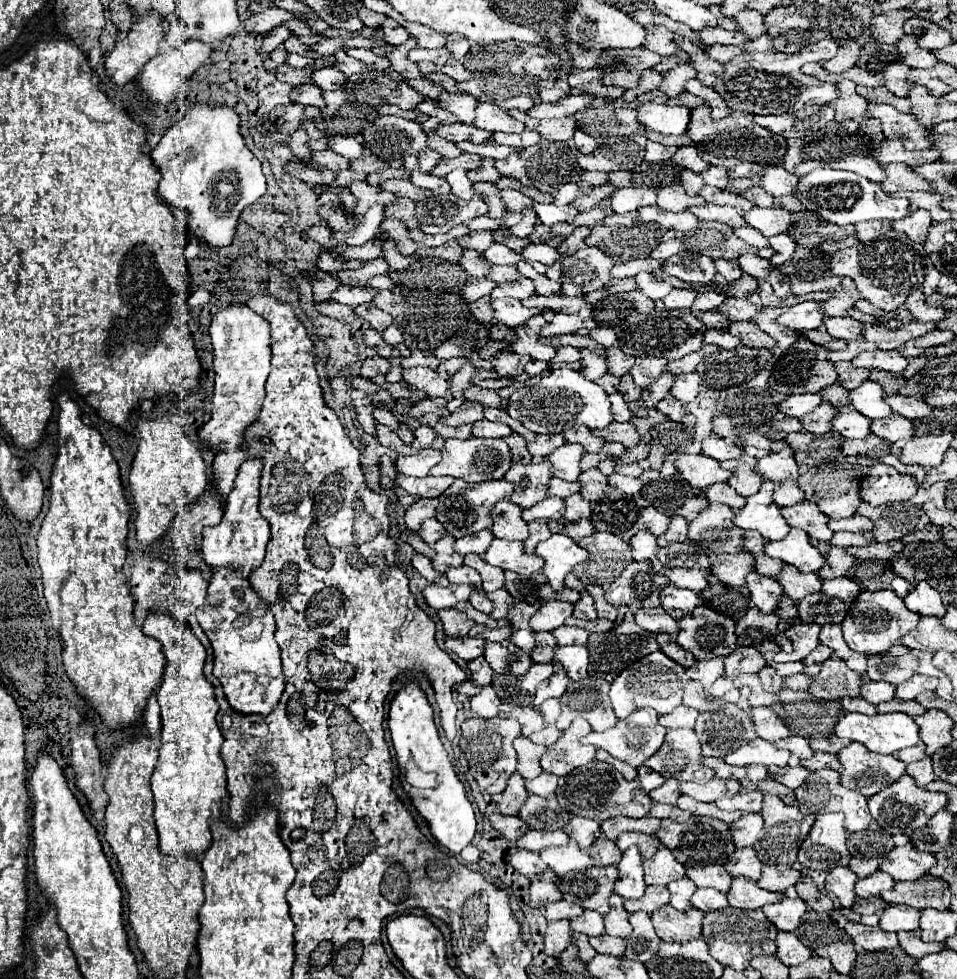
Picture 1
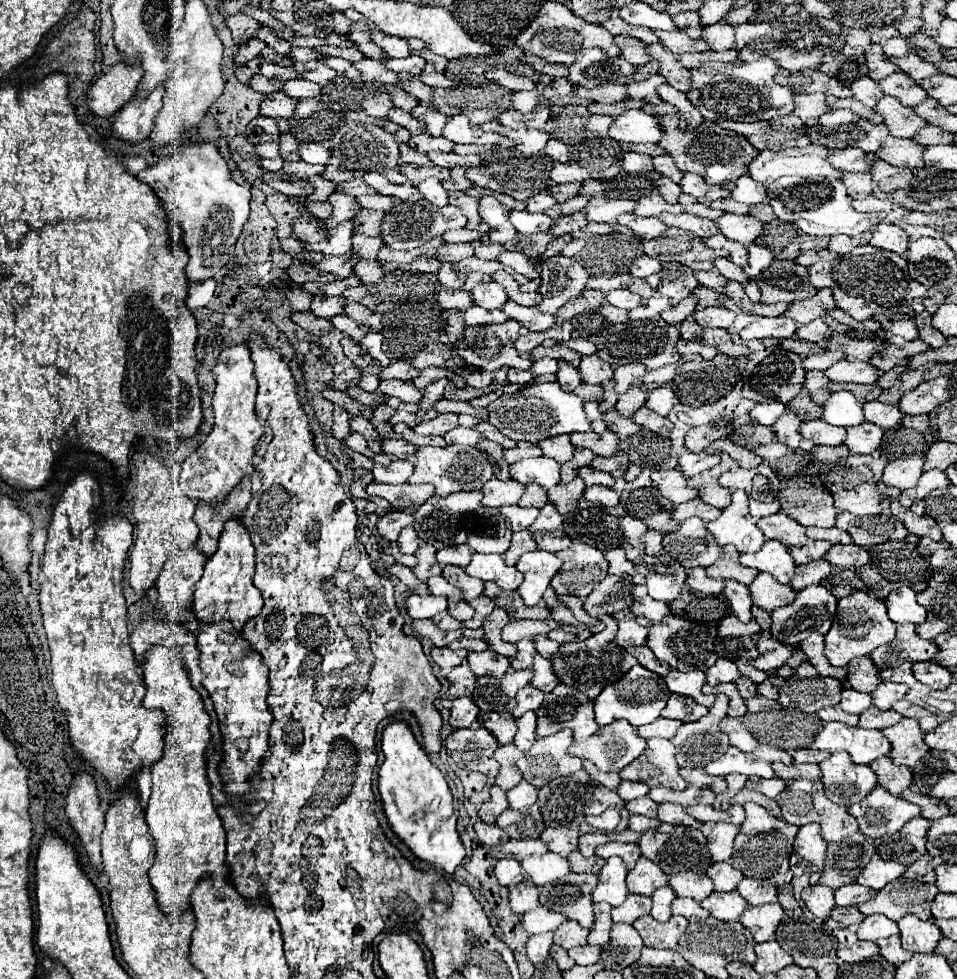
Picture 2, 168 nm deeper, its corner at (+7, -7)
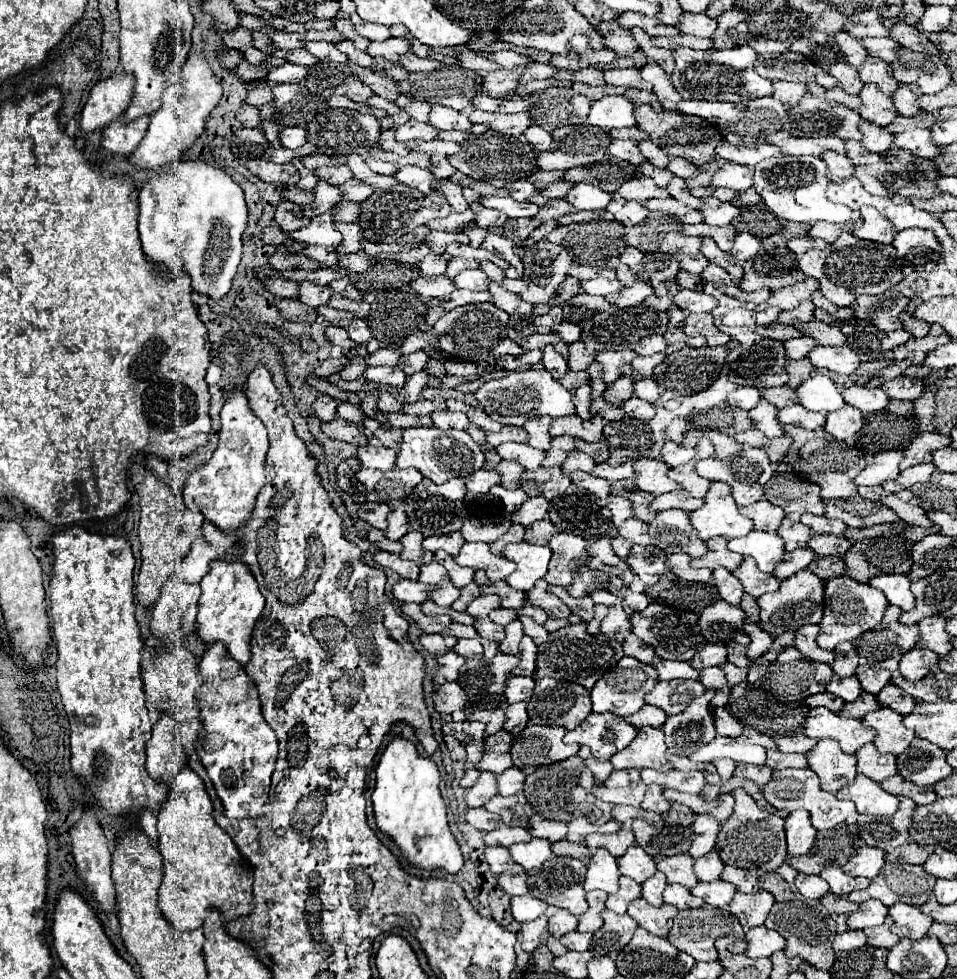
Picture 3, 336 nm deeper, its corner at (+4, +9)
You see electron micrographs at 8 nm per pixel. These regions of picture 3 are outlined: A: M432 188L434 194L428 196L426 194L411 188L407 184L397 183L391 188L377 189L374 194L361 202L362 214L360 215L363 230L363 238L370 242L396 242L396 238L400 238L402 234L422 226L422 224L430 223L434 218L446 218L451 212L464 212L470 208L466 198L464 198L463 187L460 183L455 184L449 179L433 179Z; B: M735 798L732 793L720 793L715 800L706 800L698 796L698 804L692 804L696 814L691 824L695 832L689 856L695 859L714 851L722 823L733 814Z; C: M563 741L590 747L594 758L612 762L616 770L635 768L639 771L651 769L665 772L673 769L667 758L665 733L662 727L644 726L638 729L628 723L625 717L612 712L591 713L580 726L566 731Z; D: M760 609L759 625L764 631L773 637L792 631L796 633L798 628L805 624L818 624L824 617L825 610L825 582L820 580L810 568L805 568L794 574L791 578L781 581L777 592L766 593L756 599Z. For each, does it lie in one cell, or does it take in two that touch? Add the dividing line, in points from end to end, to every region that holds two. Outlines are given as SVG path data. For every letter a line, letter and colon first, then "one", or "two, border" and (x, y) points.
A: two, border (434, 191), (438, 190), (455, 210)
B: two, border (696, 815), (700, 812), (707, 812), (712, 814), (721, 823)
C: two, border (638, 729), (636, 737), (608, 760)
D: one

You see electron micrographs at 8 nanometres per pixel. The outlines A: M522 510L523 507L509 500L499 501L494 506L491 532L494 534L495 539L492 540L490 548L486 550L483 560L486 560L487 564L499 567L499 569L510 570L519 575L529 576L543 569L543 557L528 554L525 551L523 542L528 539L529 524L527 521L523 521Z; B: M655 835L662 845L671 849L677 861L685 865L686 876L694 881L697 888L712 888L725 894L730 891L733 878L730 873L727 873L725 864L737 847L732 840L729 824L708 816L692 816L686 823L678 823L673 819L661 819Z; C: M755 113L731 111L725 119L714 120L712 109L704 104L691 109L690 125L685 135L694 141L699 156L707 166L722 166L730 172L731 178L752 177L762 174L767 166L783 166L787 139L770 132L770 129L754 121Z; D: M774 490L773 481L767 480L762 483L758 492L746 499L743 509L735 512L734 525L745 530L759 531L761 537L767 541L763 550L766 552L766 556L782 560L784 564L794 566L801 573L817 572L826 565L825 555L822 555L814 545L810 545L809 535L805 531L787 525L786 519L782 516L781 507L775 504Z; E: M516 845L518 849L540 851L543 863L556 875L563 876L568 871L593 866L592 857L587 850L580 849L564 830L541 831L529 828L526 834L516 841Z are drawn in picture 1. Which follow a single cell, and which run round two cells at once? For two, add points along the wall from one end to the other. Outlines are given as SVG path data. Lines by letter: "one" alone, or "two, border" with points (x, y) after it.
A: two, border (495, 538), (517, 539), (522, 542)
B: two, border (724, 864), (715, 863), (687, 868)
C: one
D: two, border (790, 527), (783, 537), (767, 542)
E: two, border (570, 841), (563, 845), (547, 846), (540, 851)

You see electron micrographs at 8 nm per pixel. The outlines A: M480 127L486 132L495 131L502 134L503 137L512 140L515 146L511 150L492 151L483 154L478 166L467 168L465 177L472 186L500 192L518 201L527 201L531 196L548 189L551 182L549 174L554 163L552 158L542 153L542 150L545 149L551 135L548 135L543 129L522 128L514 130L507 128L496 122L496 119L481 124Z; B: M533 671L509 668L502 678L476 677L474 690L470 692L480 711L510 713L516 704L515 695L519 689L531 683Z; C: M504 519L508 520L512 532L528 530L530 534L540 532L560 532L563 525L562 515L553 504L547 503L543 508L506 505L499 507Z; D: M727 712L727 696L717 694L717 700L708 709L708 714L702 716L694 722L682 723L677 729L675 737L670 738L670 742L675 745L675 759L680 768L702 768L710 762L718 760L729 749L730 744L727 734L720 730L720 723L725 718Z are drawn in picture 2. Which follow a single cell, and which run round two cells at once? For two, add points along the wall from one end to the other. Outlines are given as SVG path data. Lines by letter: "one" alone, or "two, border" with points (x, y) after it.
A: two, border (513, 148), (527, 156), (538, 152), (541, 153)
B: one
C: two, border (540, 509), (534, 521), (525, 529)
D: one

